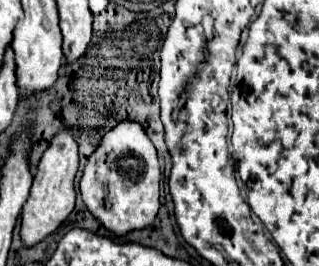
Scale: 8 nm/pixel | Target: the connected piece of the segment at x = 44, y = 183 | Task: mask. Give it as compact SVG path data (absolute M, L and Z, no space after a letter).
M65 125L57 131L51 139L49 147L45 149L37 173L33 177L33 187L29 193L27 203L23 205L23 221L21 221L21 239L27 247L43 241L49 233L53 233L73 211L75 207L75 189L73 181L79 167L79 145L73 133L73 127Z

